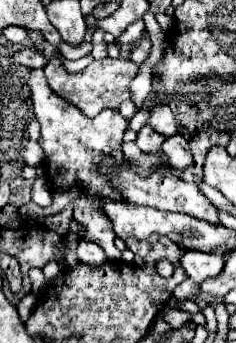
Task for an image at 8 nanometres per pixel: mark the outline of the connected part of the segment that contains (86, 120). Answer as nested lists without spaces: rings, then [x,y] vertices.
[[[34,69],[28,75],[28,87],[32,91],[32,103],[34,103],[34,113],[42,129],[40,137],[40,147],[44,149],[46,155],[46,165],[48,165],[48,181],[54,189],[64,187],[64,183],[72,183],[72,179],[80,179],[84,187],[96,191],[96,195],[112,195],[112,199],[120,199],[120,193],[110,187],[108,177],[100,175],[96,171],[96,163],[100,163],[100,155],[122,155],[122,137],[124,131],[128,129],[128,119],[120,115],[118,109],[102,109],[96,117],[86,117],[78,107],[68,103],[66,99],[60,99],[46,83],[44,71]]]

